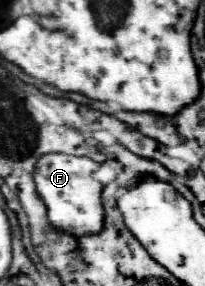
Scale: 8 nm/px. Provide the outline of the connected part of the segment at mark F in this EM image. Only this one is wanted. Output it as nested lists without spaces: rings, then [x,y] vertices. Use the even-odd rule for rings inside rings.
[[[46,154],[36,164],[36,188],[48,208],[48,220],[56,230],[64,230],[72,236],[96,234],[104,226],[102,210],[102,184],[92,178],[98,164],[86,156],[72,154]]]

